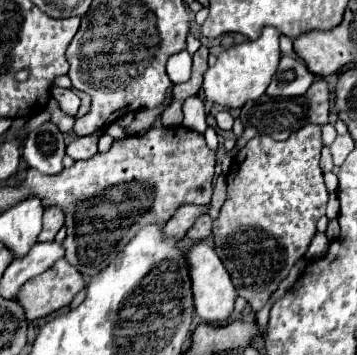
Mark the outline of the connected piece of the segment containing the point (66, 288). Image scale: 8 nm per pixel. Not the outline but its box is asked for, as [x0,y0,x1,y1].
[17,258,85,320]

